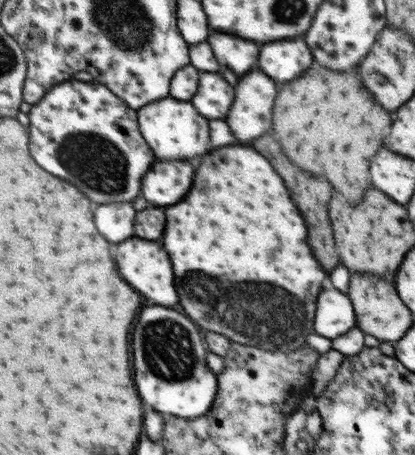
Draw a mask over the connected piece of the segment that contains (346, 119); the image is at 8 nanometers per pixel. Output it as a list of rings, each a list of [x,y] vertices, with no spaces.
[[[309,69],[301,81],[283,85],[281,97],[277,97],[277,109],[273,109],[273,131],[281,139],[289,159],[315,177],[317,173],[325,175],[351,205],[361,204],[365,189],[371,187],[369,163],[389,129],[389,113],[365,89],[355,69],[353,73]]]

